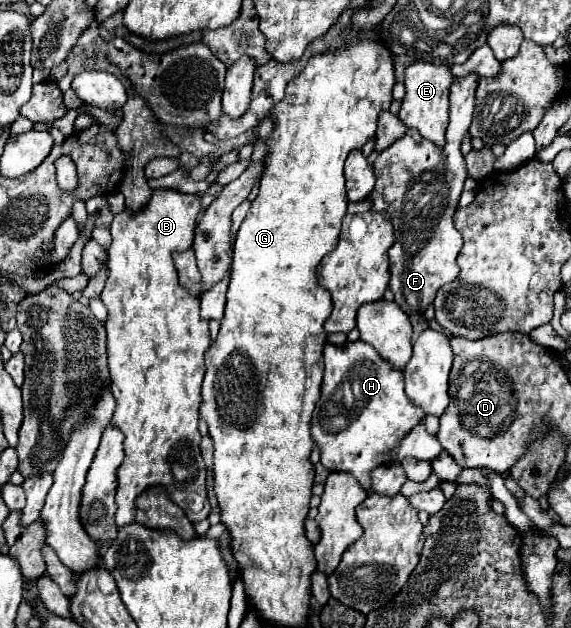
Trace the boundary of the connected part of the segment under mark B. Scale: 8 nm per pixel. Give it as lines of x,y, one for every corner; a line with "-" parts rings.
156,189
152,193
150,203
146,205
146,209
142,209
140,213
128,213
122,211
114,217
110,231
112,231
112,245
108,249
108,269
110,275
106,279
106,287
100,295
100,299
104,301
106,309
108,309
108,321
106,321
106,333
108,333
108,367
110,367
110,375
112,375
112,393
116,397
116,411
114,411
114,419
112,425
116,425
124,435
124,461
116,473
118,477
118,491
116,491
116,525
128,525
130,521
134,521
136,515
136,499
142,495
142,491
146,491
148,487
166,487
168,489
168,497
172,497
172,501
186,513
186,517
196,523
208,517
210,513
210,503
206,497
206,467
204,467
203,458
200,457
200,433
198,433
198,409
200,409
200,385
204,379
204,353
210,347
210,331
208,331
208,323
200,317
200,305
198,305
198,297
192,297
190,293
186,293
186,289
182,289
182,285
178,283
178,273
174,267
174,259
172,253
176,251
184,251
192,247
192,239
194,239
194,229
196,229
196,217
200,213
200,199
198,195
186,195
180,191
168,191
168,189

